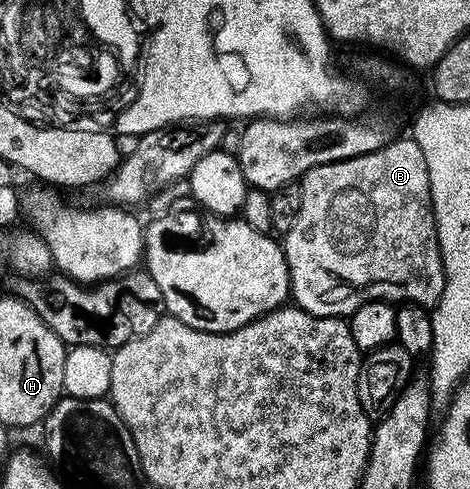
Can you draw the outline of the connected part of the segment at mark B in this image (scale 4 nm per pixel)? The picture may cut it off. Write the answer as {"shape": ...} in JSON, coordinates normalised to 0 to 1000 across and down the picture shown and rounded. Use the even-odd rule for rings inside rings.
{"shape":[[[877,284],[864,288],[830,286],[828,294],[794,313],[770,321],[749,321],[736,329],[706,329],[694,337],[672,337],[668,346],[649,352],[636,370],[645,391],[645,417],[636,421],[636,440],[628,456],[602,479],[602,507],[606,536],[615,548],[615,595],[630,630],[653,636],[672,648],[723,648],[740,650],[745,640],[783,616],[823,616],[830,620],[868,620],[872,624],[902,624],[919,628],[943,603],[947,585],[947,556],[943,554],[943,530],[938,507],[930,487],[930,458],[921,438],[921,409],[917,407],[917,374],[909,350],[909,325],[900,325],[900,309],[891,292]]]}

